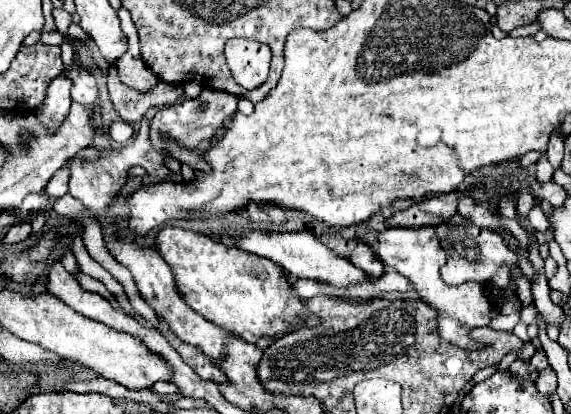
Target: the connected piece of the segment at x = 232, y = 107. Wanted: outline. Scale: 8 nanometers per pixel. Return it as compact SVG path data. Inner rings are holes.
M205 88L193 100L185 100L181 104L173 104L173 106L159 110L155 114L155 118L151 120L151 142L163 154L165 154L165 150L163 150L161 136L169 136L185 146L199 148L203 142L211 140L219 130L223 130L229 124L229 120L237 112L237 102L239 102L239 96L233 96L233 94L221 92L221 90L213 90L213 88Z

